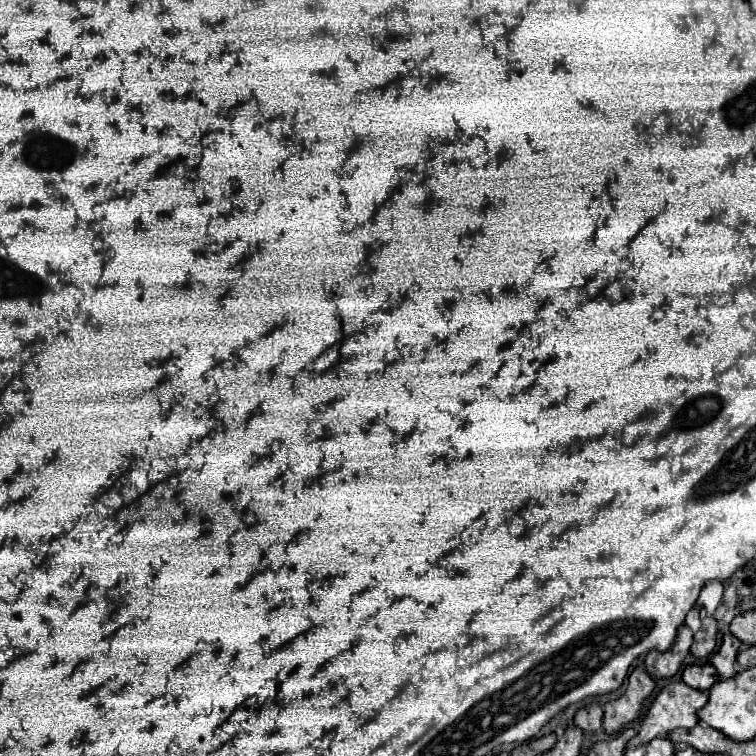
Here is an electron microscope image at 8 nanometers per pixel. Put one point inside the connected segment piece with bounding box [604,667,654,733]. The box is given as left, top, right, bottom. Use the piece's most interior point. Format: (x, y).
(617, 713)

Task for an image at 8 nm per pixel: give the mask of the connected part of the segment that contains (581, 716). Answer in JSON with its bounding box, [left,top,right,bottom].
[574,703,602,731]

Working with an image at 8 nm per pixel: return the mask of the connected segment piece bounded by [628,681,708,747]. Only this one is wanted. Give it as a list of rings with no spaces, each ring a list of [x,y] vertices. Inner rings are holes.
[[[682,681],[666,685],[650,703],[648,713],[640,721],[638,735],[628,747],[640,747],[654,737],[662,737],[678,727],[690,729],[698,723],[696,711],[708,703],[706,691],[688,687]]]

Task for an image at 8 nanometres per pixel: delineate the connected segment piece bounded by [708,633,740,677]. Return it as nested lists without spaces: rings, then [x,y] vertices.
[[[726,633],[724,635],[724,643],[718,649],[718,653],[714,653],[708,659],[716,667],[716,671],[718,671],[720,677],[732,677],[738,671],[738,667],[736,667],[738,649],[740,649],[740,641],[732,633]]]

